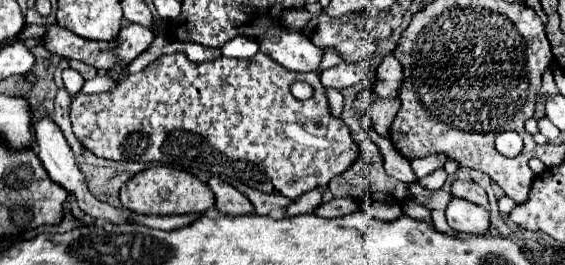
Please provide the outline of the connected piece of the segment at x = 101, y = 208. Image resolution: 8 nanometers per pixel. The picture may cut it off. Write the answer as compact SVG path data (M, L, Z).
M42 116L42 118L34 120L34 122L32 122L32 130L34 130L34 142L36 142L38 156L40 156L42 164L44 164L44 168L46 168L48 176L50 176L54 182L62 184L62 188L66 188L68 192L72 192L72 194L76 196L76 200L78 200L78 206L80 206L86 214L90 214L90 216L94 216L94 218L104 218L104 220L108 220L108 222L112 222L112 224L128 224L128 222L132 222L130 212L126 212L126 210L122 210L122 208L114 208L114 206L110 206L110 204L102 204L100 200L96 200L96 198L90 194L90 190L86 188L84 176L82 176L80 168L76 166L74 154L72 154L68 142L66 142L62 130L54 124L54 120L52 120L50 116Z

